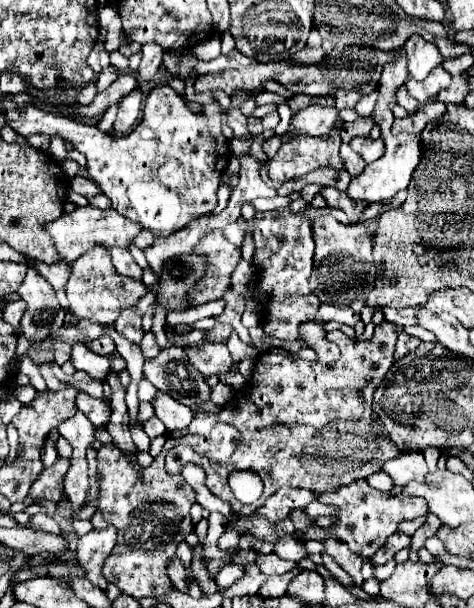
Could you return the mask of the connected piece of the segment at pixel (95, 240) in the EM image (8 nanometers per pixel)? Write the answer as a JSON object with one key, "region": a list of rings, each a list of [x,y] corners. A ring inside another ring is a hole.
{"region":[[[93,206],[77,208],[71,214],[63,214],[57,220],[47,222],[43,228],[49,232],[51,242],[57,248],[59,256],[67,262],[75,262],[81,254],[85,254],[87,250],[91,250],[95,246],[105,246],[105,248],[129,246],[133,242],[133,238],[137,236],[137,232],[141,230],[139,224],[135,224],[133,220],[127,220],[119,212],[115,212],[111,208],[99,210],[99,208],[93,208]]]}

